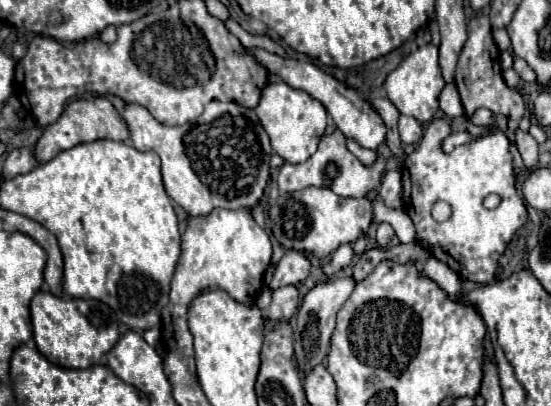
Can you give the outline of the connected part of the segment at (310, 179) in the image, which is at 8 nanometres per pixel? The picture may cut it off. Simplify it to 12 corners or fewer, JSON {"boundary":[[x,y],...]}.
{"boundary":[[341,132],[323,136],[303,164],[283,164],[279,190],[331,188],[343,198],[373,192],[385,168],[363,166]]}

